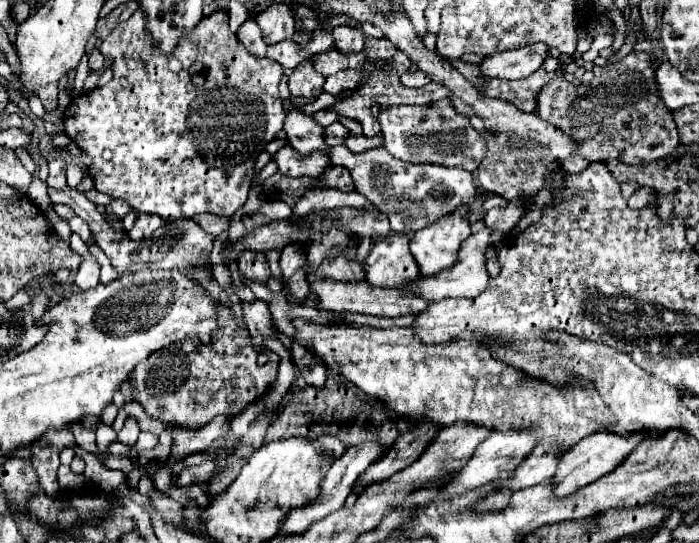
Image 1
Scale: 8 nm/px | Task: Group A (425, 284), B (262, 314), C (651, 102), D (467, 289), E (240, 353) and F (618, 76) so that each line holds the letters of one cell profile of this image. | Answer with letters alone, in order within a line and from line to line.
A D
B
C F
E

